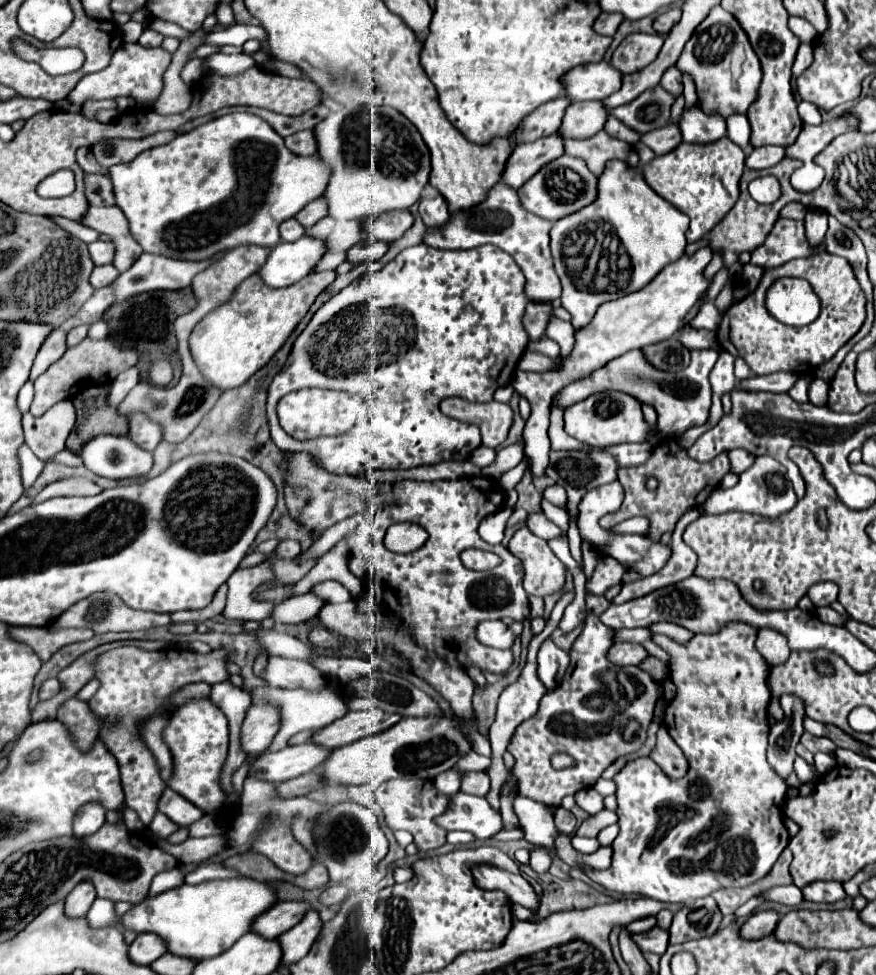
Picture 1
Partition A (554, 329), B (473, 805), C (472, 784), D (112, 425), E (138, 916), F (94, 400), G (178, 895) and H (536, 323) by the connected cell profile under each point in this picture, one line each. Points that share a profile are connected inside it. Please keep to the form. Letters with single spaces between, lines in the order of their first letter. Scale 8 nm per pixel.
A
B
C
D F
E G
H

